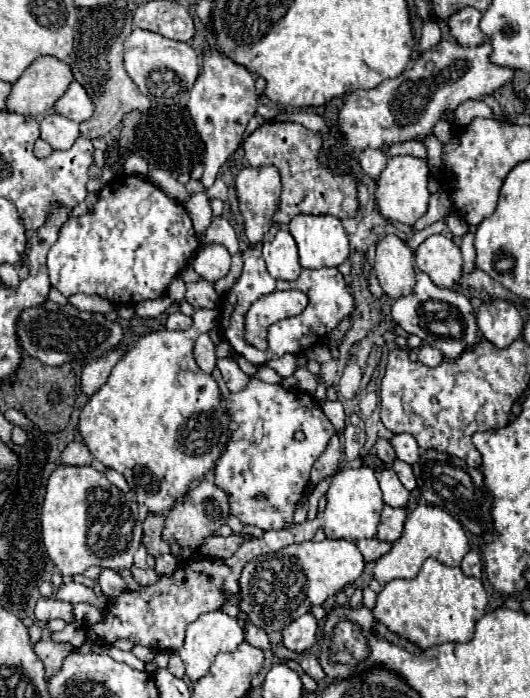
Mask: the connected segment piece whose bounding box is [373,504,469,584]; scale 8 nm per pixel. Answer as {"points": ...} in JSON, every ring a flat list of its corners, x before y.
{"points":[[419,504,405,522,405,530,399,540,393,542,391,552,383,554,375,564,375,580,387,584,395,578,415,578,421,570,421,564,427,558,435,558,445,566,459,566,463,556,469,552,469,542,463,526,445,510,429,504]]}

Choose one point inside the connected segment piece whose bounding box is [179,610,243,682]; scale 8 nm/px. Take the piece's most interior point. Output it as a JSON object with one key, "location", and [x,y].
{"location":[214,632]}

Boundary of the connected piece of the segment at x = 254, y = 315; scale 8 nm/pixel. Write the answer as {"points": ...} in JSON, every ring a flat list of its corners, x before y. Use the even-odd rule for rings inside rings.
{"points":[[283,290,261,296,245,314,245,342,265,350,265,328,277,320,299,316,307,306,307,296,299,290]]}

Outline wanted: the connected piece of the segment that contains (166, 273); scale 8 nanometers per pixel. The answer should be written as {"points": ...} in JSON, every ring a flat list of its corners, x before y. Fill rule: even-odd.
{"points":[[117,176,113,178,97,198,97,204,85,216,69,218,61,228,57,242,47,254,47,270,51,286,63,296,73,294,97,294,113,304,135,306,143,300,159,298,167,292,169,282,189,264,197,252,197,238,187,210,169,200,159,188,141,176]]}

